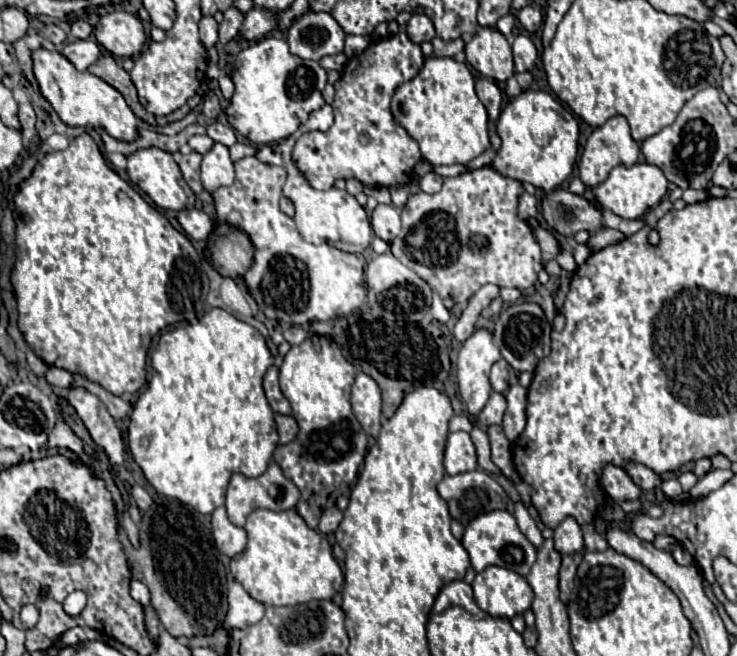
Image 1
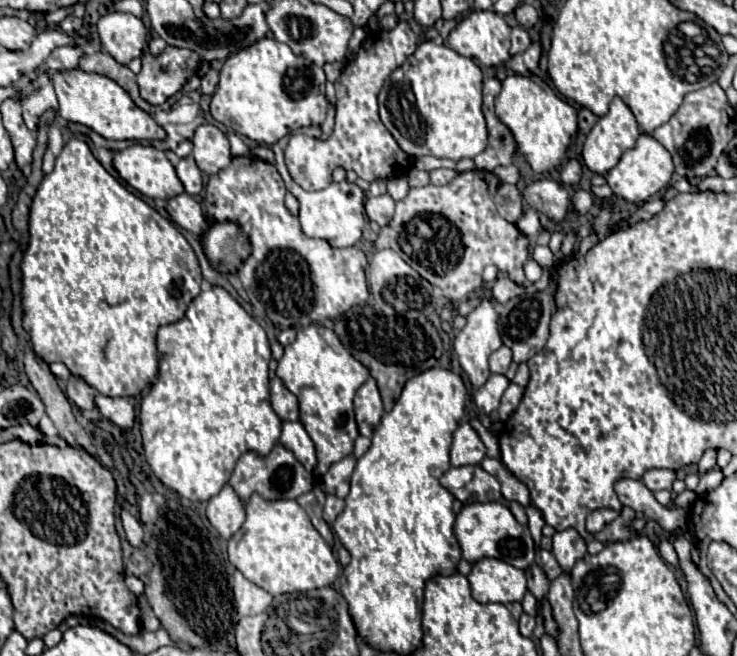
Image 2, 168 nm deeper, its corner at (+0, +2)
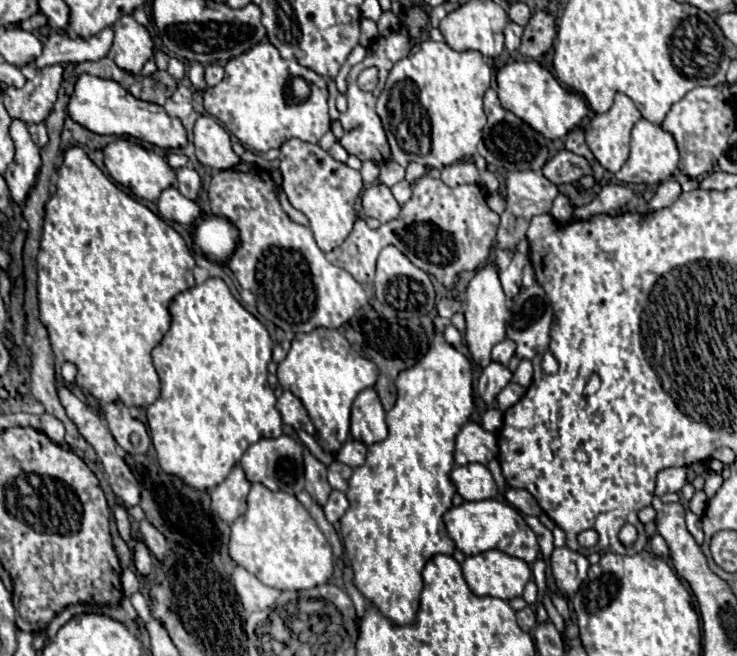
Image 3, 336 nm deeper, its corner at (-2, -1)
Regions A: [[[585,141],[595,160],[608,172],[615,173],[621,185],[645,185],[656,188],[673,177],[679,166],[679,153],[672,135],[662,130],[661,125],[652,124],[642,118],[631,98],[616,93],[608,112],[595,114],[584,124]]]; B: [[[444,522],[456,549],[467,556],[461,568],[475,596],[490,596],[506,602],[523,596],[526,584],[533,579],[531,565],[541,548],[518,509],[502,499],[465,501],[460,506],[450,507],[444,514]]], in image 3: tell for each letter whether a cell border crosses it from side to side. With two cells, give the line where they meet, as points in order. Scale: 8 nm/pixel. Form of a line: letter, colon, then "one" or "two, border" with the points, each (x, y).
A: two, border (642, 118), (631, 128), (627, 158), (614, 172)
B: two, border (467, 557), (489, 549), (498, 549), (507, 555), (523, 559), (530, 565)

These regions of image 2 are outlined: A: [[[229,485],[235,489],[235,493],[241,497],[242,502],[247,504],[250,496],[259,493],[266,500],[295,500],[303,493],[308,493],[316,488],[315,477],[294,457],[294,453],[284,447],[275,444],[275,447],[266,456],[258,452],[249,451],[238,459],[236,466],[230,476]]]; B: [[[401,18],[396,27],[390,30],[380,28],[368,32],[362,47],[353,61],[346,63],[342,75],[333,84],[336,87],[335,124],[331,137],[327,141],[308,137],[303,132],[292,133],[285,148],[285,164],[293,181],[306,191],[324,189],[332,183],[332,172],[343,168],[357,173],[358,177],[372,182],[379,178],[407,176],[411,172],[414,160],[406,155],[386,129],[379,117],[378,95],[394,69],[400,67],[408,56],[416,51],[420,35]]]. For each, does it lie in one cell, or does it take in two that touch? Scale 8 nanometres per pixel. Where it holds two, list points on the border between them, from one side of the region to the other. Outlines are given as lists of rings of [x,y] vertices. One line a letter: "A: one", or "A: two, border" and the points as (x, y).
A: one
B: one

